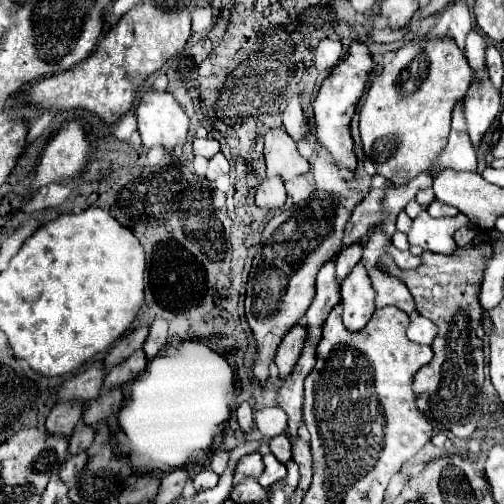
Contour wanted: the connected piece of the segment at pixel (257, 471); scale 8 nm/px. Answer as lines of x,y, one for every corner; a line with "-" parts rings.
253,452
253,454
247,454
243,456
237,466
235,466
235,476
233,476
233,486
239,484
245,476
253,476
253,478
259,478
263,472
263,464
261,464
261,454
259,452

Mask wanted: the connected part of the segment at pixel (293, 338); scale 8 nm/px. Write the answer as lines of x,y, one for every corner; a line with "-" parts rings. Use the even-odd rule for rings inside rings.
301,324
297,328
291,328
285,334
285,338
283,338
283,342
277,350
277,356
275,356
275,364
277,364
281,380
287,378
289,372
293,370
293,366
297,364
297,360
301,356
301,350
305,346
305,336
307,336
307,330

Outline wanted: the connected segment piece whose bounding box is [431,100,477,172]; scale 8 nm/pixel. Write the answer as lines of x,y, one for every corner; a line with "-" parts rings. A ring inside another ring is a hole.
459,100
453,108
453,124
449,134
449,144
437,158
437,164
431,172
441,168
453,168
453,170
477,170
477,158
475,150
467,132
465,124
465,106
463,100

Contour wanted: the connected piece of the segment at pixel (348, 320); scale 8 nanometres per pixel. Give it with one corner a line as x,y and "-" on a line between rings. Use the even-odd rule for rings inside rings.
359,262
349,276
341,282
341,302
343,302
343,322
349,330
361,330
375,310
375,292
371,286
369,272
363,262

